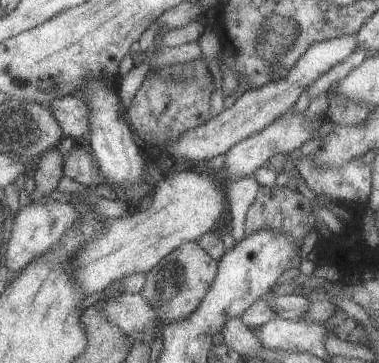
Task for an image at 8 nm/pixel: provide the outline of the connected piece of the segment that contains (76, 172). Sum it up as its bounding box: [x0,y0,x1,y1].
[62,144,104,186]

